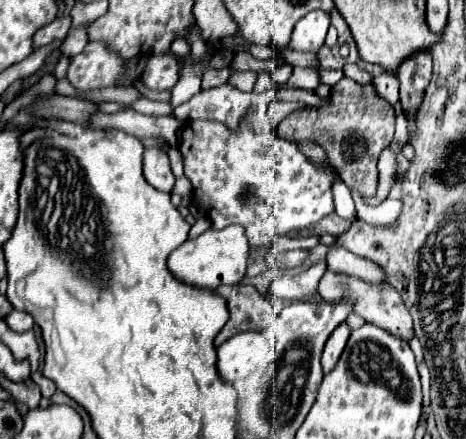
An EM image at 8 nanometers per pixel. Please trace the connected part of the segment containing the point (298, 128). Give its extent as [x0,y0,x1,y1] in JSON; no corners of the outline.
[278,78,394,198]

